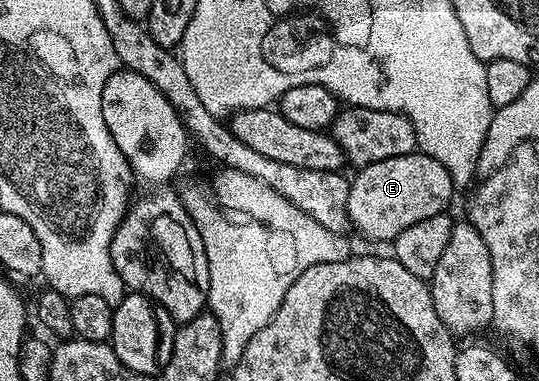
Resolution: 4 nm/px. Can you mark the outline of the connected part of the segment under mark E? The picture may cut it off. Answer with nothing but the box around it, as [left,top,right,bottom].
[348,150,456,242]

